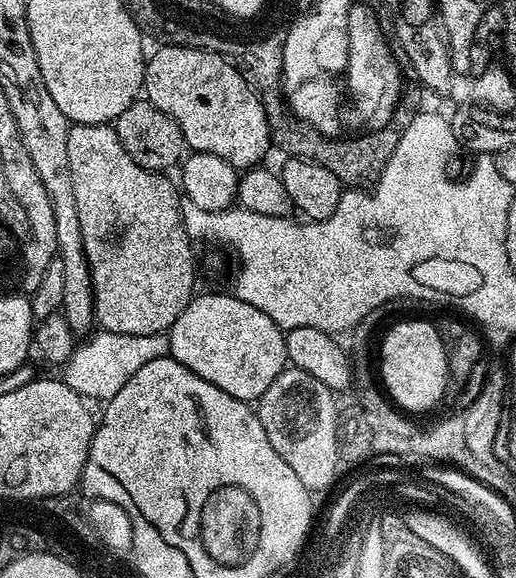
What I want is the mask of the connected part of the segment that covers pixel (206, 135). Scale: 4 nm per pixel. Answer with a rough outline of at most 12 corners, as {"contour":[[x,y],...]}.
{"contour":[[157,47],[143,95],[192,152],[237,170],[270,149],[270,115],[235,63]]}

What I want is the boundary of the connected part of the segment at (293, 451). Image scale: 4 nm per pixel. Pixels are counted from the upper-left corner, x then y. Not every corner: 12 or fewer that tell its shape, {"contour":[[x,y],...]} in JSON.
{"contour":[[285,367],[258,401],[270,446],[313,494],[336,480],[337,397]]}

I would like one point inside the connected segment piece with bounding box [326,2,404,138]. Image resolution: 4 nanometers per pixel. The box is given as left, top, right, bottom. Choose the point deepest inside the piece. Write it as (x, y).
(375, 84)

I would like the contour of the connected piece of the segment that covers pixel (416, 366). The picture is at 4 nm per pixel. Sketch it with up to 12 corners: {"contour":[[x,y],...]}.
{"contour":[[428,320],[380,340],[391,403],[424,412],[450,388],[449,349]]}

